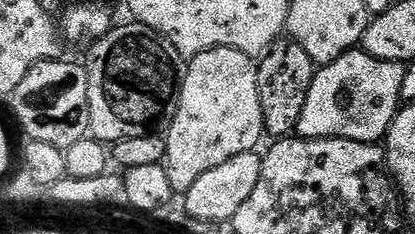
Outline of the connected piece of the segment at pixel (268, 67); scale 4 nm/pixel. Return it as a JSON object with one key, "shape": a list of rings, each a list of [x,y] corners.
{"shape":[[[279,40],[262,55],[257,63],[260,108],[264,112],[265,133],[271,139],[291,137],[297,131],[300,112],[304,112],[304,100],[308,100],[308,88],[316,73],[316,64],[300,44],[292,40]]]}

